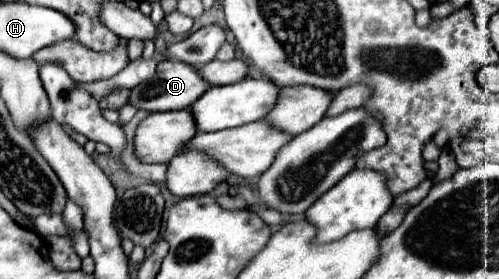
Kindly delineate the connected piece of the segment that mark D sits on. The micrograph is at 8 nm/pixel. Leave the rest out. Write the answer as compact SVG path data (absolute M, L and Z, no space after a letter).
M163 60L157 64L157 72L155 72L153 80L143 82L131 90L129 104L133 104L137 110L145 110L145 112L165 112L167 108L183 110L189 104L193 104L205 90L207 90L207 82L201 78L201 74L195 66L183 64L183 62L173 62L173 60Z

